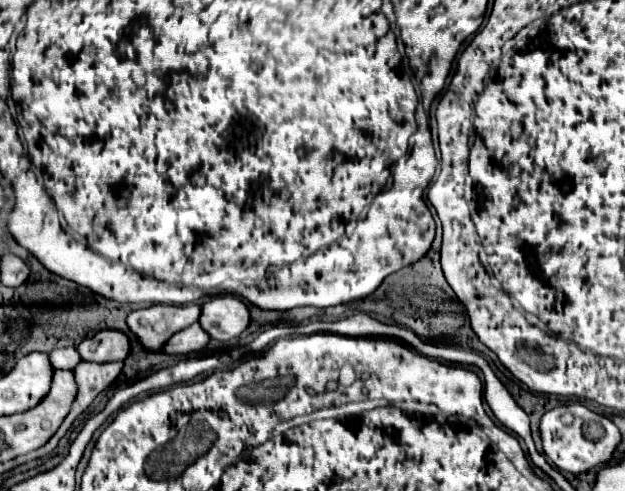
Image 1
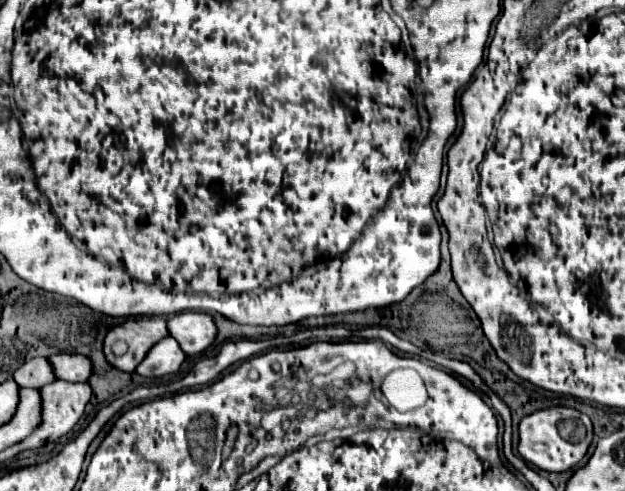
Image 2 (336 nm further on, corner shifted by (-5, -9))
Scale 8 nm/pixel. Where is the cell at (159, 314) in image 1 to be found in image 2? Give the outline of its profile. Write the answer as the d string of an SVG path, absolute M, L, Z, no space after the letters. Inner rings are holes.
M129 317L110 329L104 353L108 361L122 369L122 371L134 371L136 365L146 357L146 353L164 337L168 337L166 319L162 317ZM114 341L126 341L128 343L128 355L114 355L112 345Z

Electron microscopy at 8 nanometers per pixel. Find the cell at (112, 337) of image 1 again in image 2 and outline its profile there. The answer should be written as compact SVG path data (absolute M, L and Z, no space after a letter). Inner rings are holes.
M60 353L52 355L50 361L54 361L54 373L58 373L58 379L64 381L88 381L92 375L92 361L86 355L70 355L70 353Z

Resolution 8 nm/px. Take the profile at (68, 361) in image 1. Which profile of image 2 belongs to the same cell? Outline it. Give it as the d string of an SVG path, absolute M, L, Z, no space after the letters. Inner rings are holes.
M38 357L32 359L28 363L24 363L16 373L14 373L14 381L20 387L34 387L34 389L42 389L48 383L56 381L54 375L54 367L46 357Z

